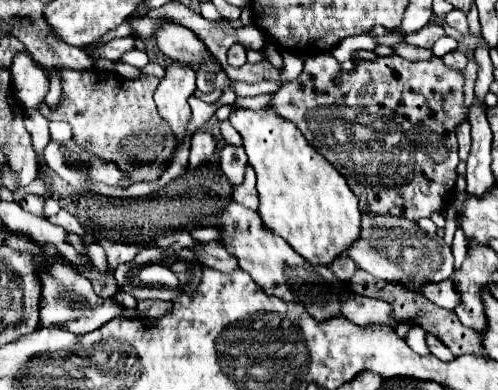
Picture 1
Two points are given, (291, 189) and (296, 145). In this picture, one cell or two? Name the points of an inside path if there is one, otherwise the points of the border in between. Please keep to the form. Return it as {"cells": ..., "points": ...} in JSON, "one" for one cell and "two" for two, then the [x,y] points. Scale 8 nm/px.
{"cells":"one","points":[[293,167]]}

